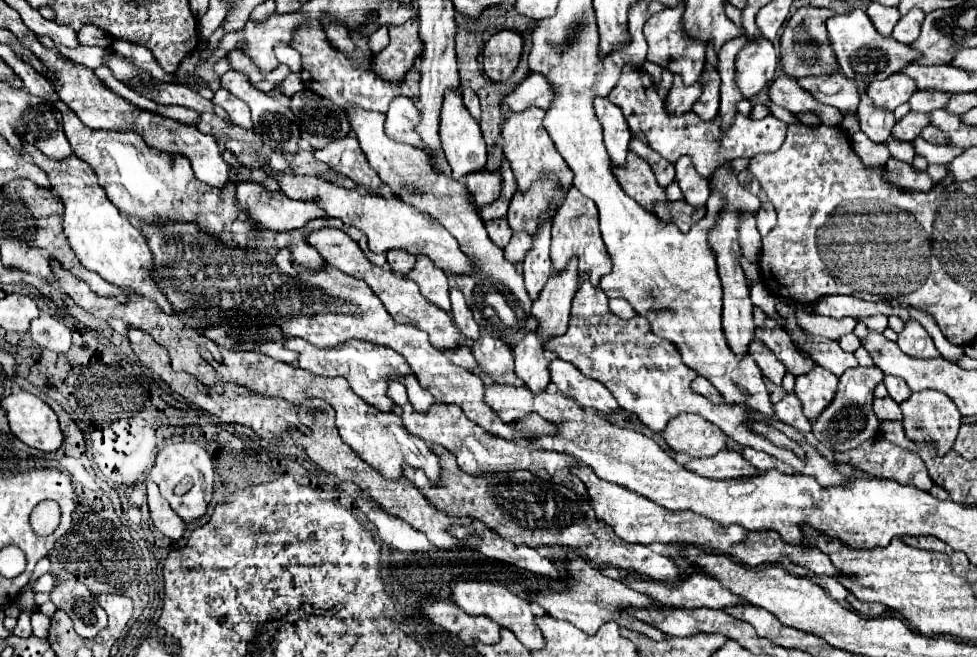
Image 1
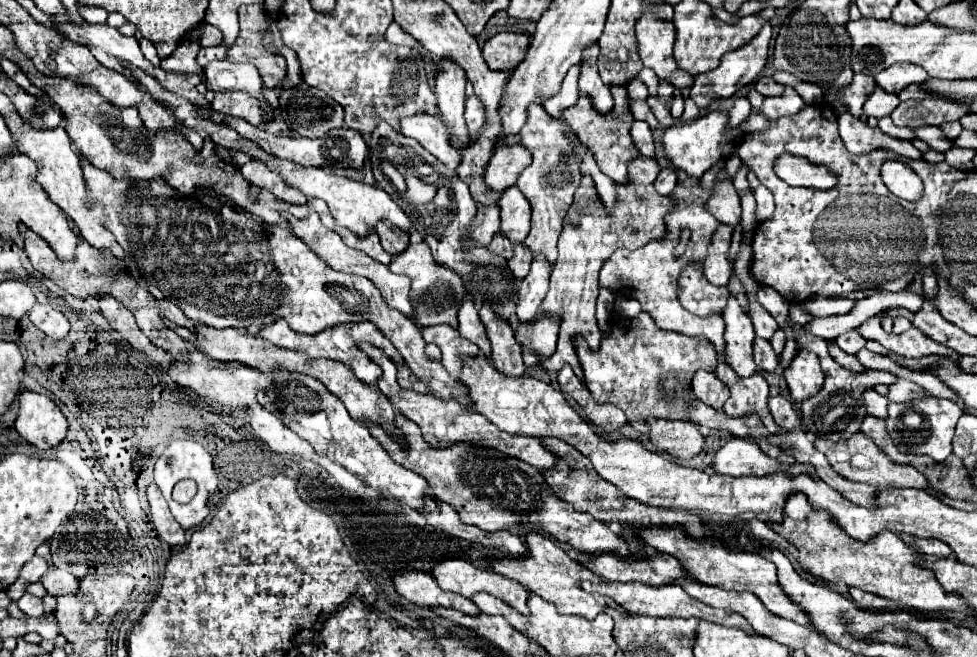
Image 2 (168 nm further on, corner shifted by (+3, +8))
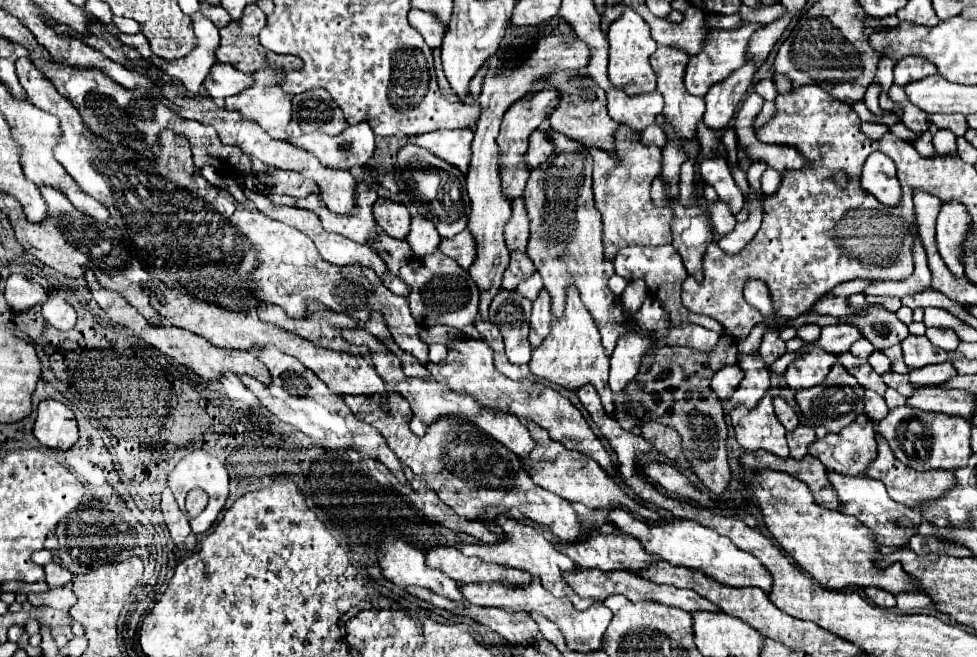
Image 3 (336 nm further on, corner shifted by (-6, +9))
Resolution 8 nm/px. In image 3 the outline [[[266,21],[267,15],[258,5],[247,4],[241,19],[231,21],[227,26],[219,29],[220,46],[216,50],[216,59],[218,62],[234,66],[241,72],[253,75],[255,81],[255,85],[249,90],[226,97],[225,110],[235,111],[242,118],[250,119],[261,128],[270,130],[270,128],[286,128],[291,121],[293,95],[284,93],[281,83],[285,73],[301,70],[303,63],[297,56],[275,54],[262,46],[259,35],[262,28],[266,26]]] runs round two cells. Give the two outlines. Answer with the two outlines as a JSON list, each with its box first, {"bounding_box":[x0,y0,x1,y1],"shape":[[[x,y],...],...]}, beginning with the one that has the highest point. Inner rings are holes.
[{"bounding_box":[216,4,303,75],"shape":[[[247,4],[244,8],[243,16],[238,21],[231,21],[227,26],[219,29],[220,46],[216,50],[216,59],[218,62],[227,63],[241,72],[254,75],[264,69],[273,69],[289,73],[290,71],[299,71],[303,68],[302,59],[293,55],[275,54],[267,50],[260,43],[259,35],[262,28],[266,26],[267,15],[262,12],[260,7],[253,4]]]},{"bounding_box":[225,69,292,128],"shape":[[[264,69],[259,73],[254,73],[255,85],[249,90],[244,90],[241,94],[236,94],[225,98],[225,110],[235,111],[244,119],[250,119],[261,128],[286,128],[291,121],[292,97],[289,93],[284,93],[281,83],[285,72],[273,69]]]}]

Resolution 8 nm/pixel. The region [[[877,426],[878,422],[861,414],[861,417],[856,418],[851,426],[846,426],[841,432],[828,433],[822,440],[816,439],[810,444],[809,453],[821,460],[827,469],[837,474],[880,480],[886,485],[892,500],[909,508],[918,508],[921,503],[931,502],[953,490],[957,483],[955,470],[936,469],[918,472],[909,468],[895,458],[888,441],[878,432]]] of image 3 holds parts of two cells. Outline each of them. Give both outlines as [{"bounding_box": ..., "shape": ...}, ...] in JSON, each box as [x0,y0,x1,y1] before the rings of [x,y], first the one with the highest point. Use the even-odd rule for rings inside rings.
[{"bounding_box":[809,414,877,477],"shape":[[[865,414],[856,418],[851,426],[838,433],[828,433],[822,440],[810,444],[809,453],[823,462],[827,469],[843,476],[865,477],[871,462],[876,459],[877,445],[874,437],[873,421]]]},{"bounding_box":[865,421,957,508],"shape":[[[873,421],[877,456],[876,459],[871,462],[865,477],[880,480],[880,482],[886,485],[888,495],[892,500],[904,506],[908,506],[909,508],[918,508],[921,503],[931,502],[931,500],[940,498],[953,490],[957,483],[955,470],[936,469],[918,472],[918,470],[909,468],[909,466],[899,462],[898,458],[895,458],[894,453],[888,445],[888,441],[878,432],[877,426],[878,422]]]}]

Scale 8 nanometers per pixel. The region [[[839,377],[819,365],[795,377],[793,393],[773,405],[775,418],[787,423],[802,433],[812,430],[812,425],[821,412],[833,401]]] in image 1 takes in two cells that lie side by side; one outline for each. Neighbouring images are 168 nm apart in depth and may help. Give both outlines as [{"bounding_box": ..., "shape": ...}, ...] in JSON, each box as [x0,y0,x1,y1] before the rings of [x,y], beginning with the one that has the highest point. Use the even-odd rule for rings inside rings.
[{"bounding_box":[793,365,838,424],"shape":[[[815,365],[809,373],[795,377],[793,392],[798,395],[798,399],[802,402],[804,415],[812,424],[825,410],[825,407],[833,401],[838,382],[837,375],[833,375],[831,371],[819,365]]]},{"bounding_box":[773,393,813,433],"shape":[[[787,393],[784,399],[773,405],[773,409],[775,418],[791,425],[797,431],[808,433],[812,430],[813,424],[804,415],[802,402],[796,393]]]}]

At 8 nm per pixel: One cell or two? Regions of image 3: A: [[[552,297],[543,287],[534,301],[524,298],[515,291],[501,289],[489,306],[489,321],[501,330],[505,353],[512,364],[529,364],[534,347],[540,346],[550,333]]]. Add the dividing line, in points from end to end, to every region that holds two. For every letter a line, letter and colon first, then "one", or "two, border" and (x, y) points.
A: two, border (532, 301), (528, 319), (528, 340), (529, 345), (533, 348)

